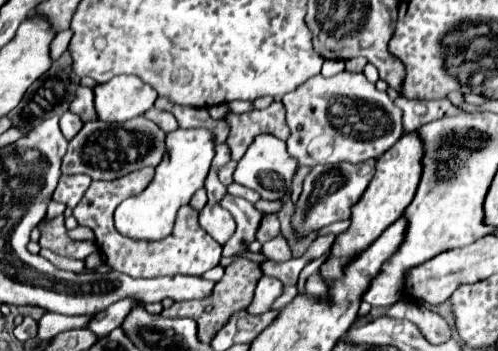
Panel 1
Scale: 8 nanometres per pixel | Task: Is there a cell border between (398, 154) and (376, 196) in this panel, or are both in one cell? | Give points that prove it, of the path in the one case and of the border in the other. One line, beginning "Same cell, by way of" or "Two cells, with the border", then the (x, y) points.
Same cell, by way of (387, 176)

